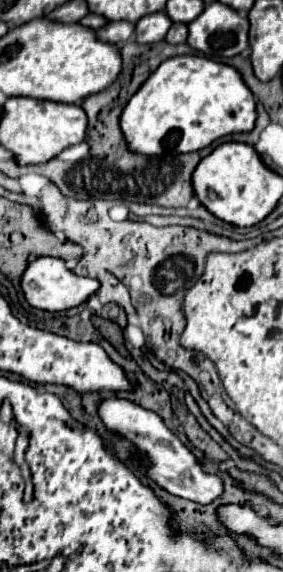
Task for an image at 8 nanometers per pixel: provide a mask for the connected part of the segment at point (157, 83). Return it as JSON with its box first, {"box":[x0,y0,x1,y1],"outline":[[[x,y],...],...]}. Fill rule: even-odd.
{"box":[119,55,255,155],"outline":[[[201,55],[165,59],[127,101],[119,127],[129,151],[141,155],[191,153],[231,133],[247,133],[255,125],[255,99],[239,71]]]}

